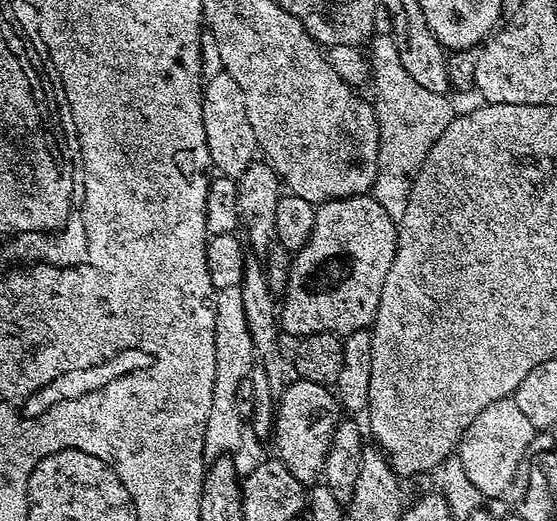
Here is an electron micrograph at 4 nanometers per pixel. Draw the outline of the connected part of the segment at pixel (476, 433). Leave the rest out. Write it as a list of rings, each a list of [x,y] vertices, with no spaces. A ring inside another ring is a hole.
[[[514,398],[497,400],[476,416],[461,437],[457,448],[457,459],[472,485],[484,498],[499,497],[510,489],[520,465],[522,468],[530,452],[528,449],[535,436],[537,430],[534,424],[519,409]]]

